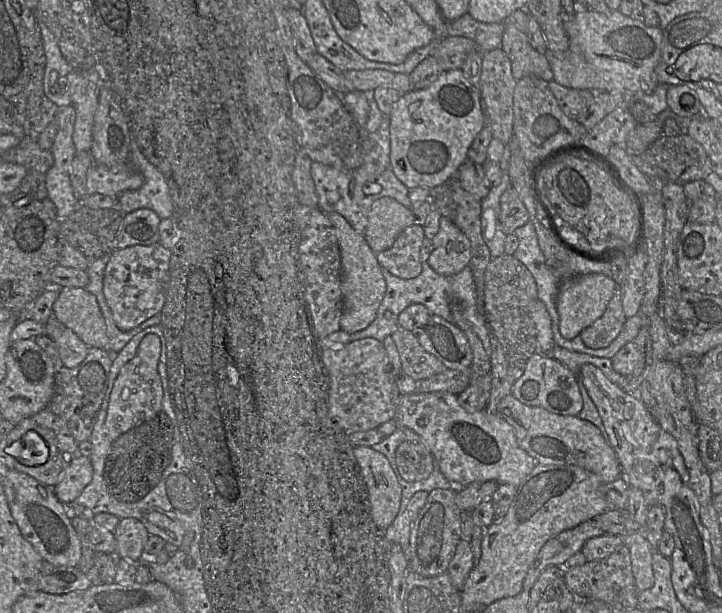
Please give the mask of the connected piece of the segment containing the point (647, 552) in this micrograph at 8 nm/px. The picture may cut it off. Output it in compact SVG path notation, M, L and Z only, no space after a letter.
M629 533L623 537L624 544L629 548L632 573L639 591L652 588L654 573L652 569L652 549L644 533Z

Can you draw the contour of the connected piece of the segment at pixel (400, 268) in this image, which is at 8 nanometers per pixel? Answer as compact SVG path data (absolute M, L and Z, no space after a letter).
M412 224L399 234L389 249L376 254L379 265L401 279L418 277L422 272L420 250L424 239L423 227Z

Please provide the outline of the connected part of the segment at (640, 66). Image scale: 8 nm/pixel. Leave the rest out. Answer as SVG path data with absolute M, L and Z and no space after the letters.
M589 8L566 15L563 27L569 39L568 49L563 53L545 53L554 82L574 89L628 94L650 94L658 85L654 69L661 57L661 28L648 27L619 10L600 13Z

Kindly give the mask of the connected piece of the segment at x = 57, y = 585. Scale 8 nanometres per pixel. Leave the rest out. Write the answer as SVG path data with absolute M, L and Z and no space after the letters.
M44 561L39 589L49 594L67 594L75 590L87 590L93 585L85 573L77 567L55 566Z

